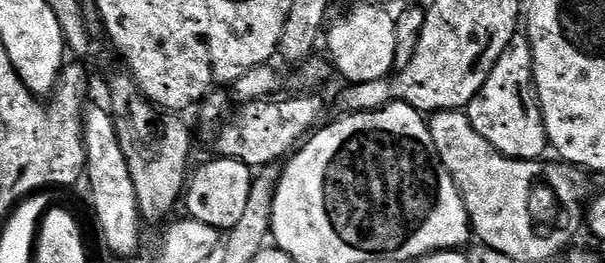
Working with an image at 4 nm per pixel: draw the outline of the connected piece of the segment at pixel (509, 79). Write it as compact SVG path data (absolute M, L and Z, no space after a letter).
M517 36L500 56L493 72L485 80L481 92L465 107L467 119L507 158L539 160L548 153L549 143L539 98L535 95L535 65L531 55L531 41Z

